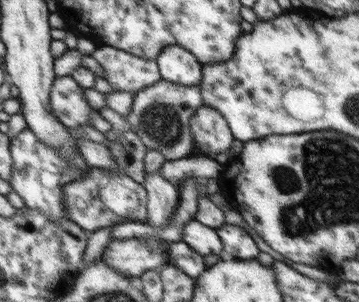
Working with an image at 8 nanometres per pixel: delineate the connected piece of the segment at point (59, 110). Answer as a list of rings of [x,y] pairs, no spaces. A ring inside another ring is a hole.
[[[69,75],[55,77],[49,97],[52,114],[67,128],[76,128],[80,125],[92,125],[89,121],[92,107],[84,98],[84,89]]]

